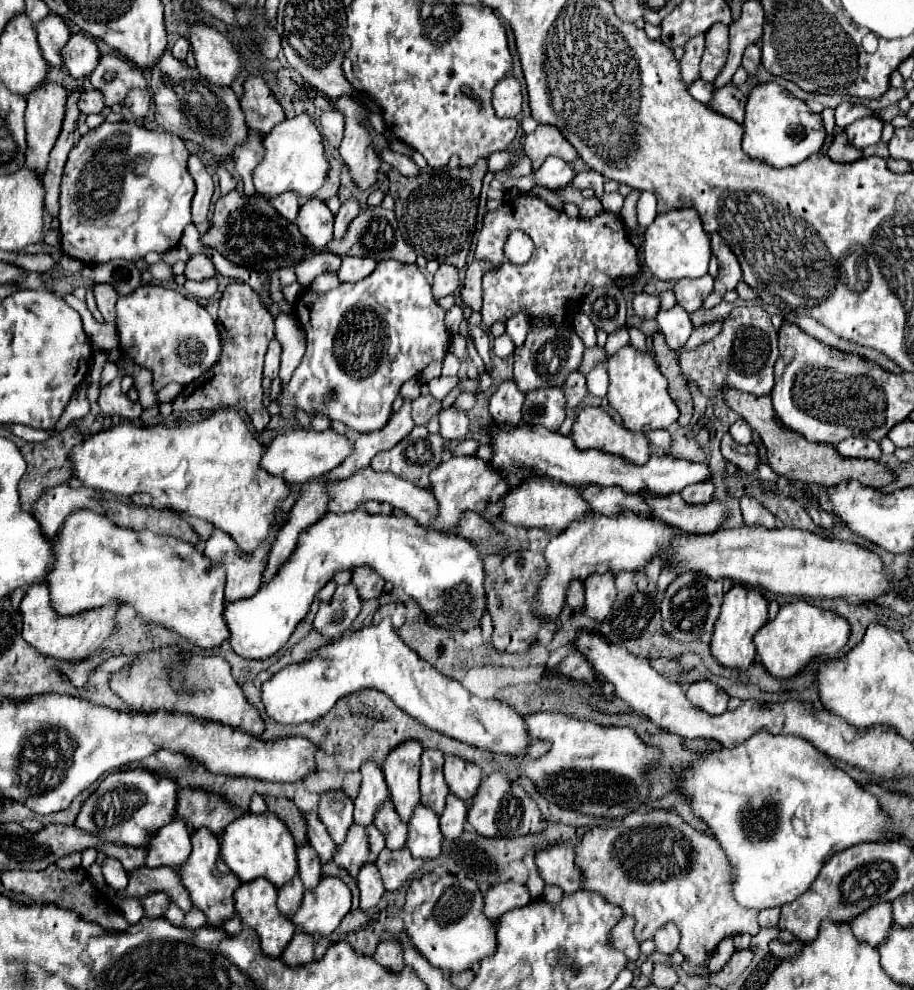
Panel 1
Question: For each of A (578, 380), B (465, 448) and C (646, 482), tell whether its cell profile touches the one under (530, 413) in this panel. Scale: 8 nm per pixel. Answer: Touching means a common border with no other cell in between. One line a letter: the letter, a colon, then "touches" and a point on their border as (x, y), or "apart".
A: touches (566, 400)
B: apart
C: touches (539, 426)

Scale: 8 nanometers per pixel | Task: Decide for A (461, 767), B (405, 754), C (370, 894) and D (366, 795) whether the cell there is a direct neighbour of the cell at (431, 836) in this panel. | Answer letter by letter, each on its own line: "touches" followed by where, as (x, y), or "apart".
A: apart
B: touches (413, 812)
C: apart
D: apart

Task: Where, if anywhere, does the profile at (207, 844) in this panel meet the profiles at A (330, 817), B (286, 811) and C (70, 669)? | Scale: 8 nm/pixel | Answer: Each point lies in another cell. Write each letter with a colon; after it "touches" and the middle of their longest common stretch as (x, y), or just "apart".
A: apart
B: apart
C: apart

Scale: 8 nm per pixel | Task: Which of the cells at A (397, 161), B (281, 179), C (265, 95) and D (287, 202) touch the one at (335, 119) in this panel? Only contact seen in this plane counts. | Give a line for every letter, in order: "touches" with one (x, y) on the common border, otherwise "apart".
A: apart
B: touches (323, 137)
C: apart
D: apart

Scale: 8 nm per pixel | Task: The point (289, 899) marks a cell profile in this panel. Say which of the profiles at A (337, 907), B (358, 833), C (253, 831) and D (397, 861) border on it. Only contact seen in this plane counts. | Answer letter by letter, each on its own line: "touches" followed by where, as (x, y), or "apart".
A: touches (301, 905)
B: apart
C: touches (288, 883)
D: apart

